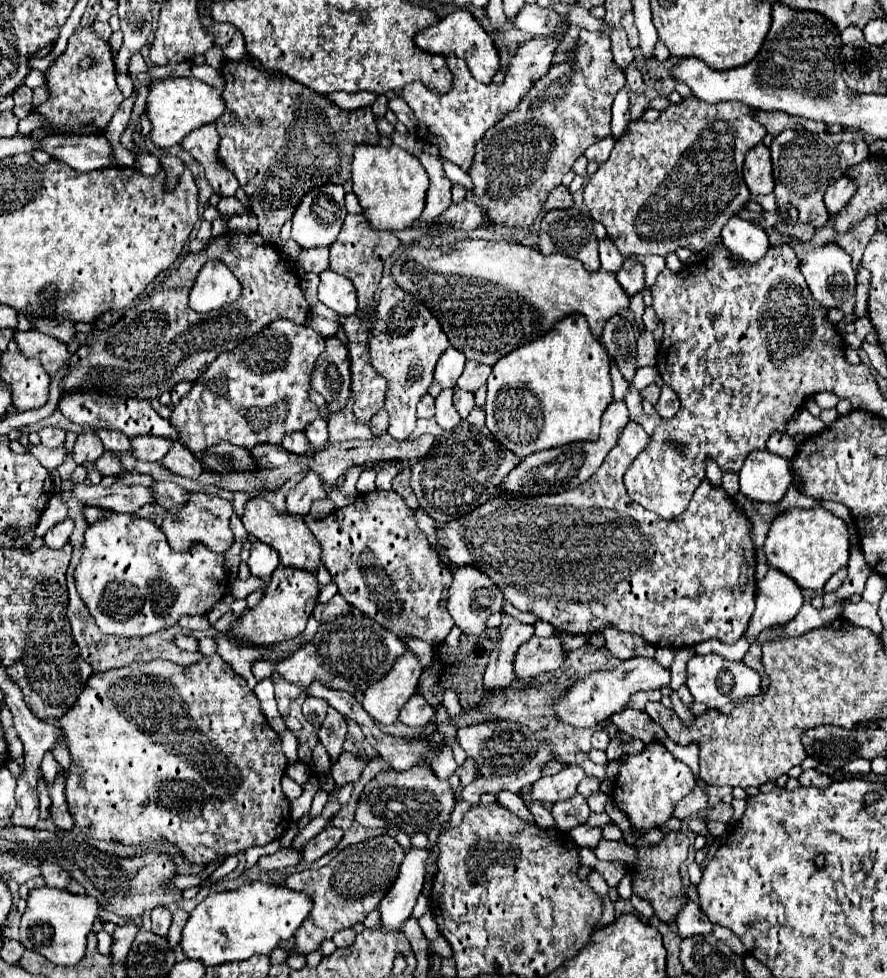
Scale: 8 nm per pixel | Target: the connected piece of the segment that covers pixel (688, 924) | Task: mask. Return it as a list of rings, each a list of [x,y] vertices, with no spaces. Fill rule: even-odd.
[[[688,901],[682,911],[678,913],[678,919],[676,919],[676,925],[678,925],[678,933],[680,937],[694,937],[694,935],[708,935],[712,931],[712,923],[710,919],[702,913],[702,909]]]

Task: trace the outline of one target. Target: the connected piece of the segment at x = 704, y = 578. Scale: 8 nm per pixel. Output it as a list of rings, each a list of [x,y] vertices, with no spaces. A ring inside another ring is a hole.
[[[630,421],[624,427],[616,447],[608,453],[608,457],[600,465],[600,469],[588,481],[584,481],[580,487],[560,491],[556,495],[536,495],[532,499],[524,499],[524,495],[494,495],[490,501],[476,507],[474,511],[462,515],[458,519],[452,519],[444,525],[438,525],[436,537],[438,537],[438,543],[444,551],[444,555],[456,567],[464,567],[464,563],[472,563],[472,567],[480,567],[480,571],[484,571],[484,575],[488,575],[488,579],[492,579],[496,583],[496,587],[500,587],[506,601],[510,601],[520,611],[532,611],[538,619],[550,623],[560,633],[572,633],[572,635],[576,635],[576,633],[582,633],[582,635],[598,633],[604,629],[604,625],[610,623],[618,631],[628,631],[628,633],[640,635],[644,641],[652,643],[654,647],[672,647],[672,649],[694,647],[700,641],[706,641],[712,637],[720,639],[726,645],[736,643],[744,635],[744,631],[748,629],[748,621],[754,613],[754,601],[756,601],[756,579],[754,579],[756,547],[754,547],[754,541],[750,537],[752,523],[744,515],[744,511],[738,507],[734,497],[730,497],[722,487],[714,487],[708,481],[708,477],[704,477],[704,483],[700,483],[700,487],[694,491],[690,505],[682,515],[678,515],[674,519],[662,519],[656,513],[646,511],[640,503],[636,503],[628,495],[628,491],[622,483],[622,477],[624,477],[628,465],[636,459],[636,455],[640,451],[644,451],[644,447],[648,443],[650,443],[650,435],[642,429],[642,425]]]

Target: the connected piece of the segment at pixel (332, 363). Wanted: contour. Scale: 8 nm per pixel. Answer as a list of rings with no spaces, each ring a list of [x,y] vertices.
[[[326,337],[326,347],[312,371],[312,389],[328,401],[328,411],[340,411],[350,395],[348,349],[338,337]]]

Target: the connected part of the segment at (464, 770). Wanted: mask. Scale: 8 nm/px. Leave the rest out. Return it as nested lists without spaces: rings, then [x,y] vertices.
[[[466,759],[466,763],[458,769],[458,775],[460,775],[460,781],[462,781],[462,787],[468,785],[474,777],[478,777],[478,771],[476,771],[476,763],[472,763],[470,759]]]

